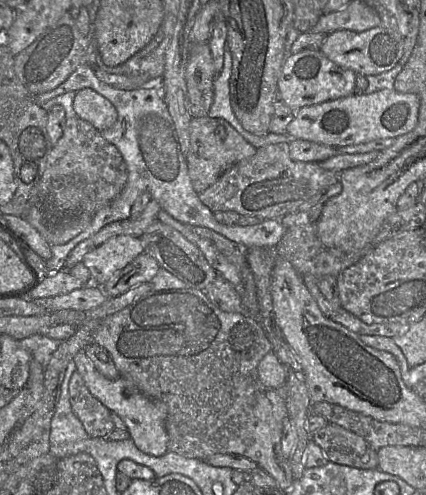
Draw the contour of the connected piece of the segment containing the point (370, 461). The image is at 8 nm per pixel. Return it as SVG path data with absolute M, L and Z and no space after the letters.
M333 423L310 435L329 462L357 469L376 469L377 451L359 435Z

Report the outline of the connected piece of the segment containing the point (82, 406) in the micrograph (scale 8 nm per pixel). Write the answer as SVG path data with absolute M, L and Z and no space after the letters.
M77 371L70 378L69 401L90 438L106 438L115 429L111 411L90 393Z

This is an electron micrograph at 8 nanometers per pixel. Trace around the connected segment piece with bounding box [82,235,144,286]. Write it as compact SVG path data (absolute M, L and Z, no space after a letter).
M119 235L86 253L82 262L91 273L92 283L102 286L142 253L140 237Z

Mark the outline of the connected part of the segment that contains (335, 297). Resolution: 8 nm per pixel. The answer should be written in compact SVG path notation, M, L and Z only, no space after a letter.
M304 274L302 280L326 317L330 317L333 312L342 308L336 277Z

